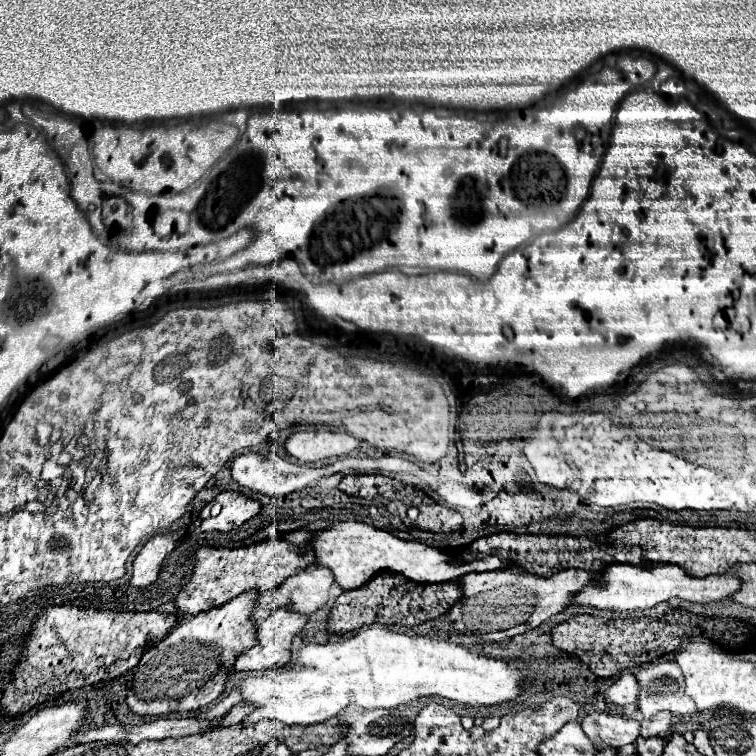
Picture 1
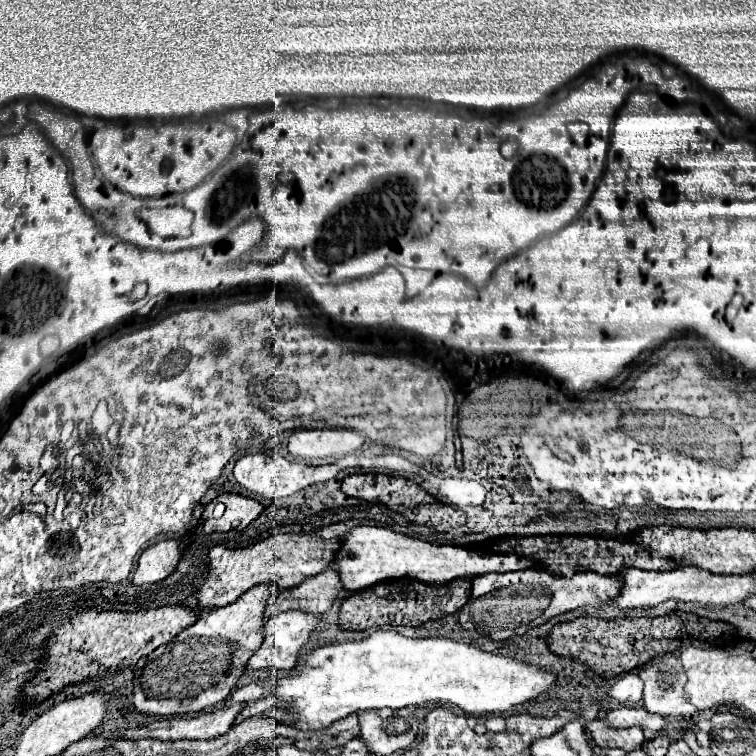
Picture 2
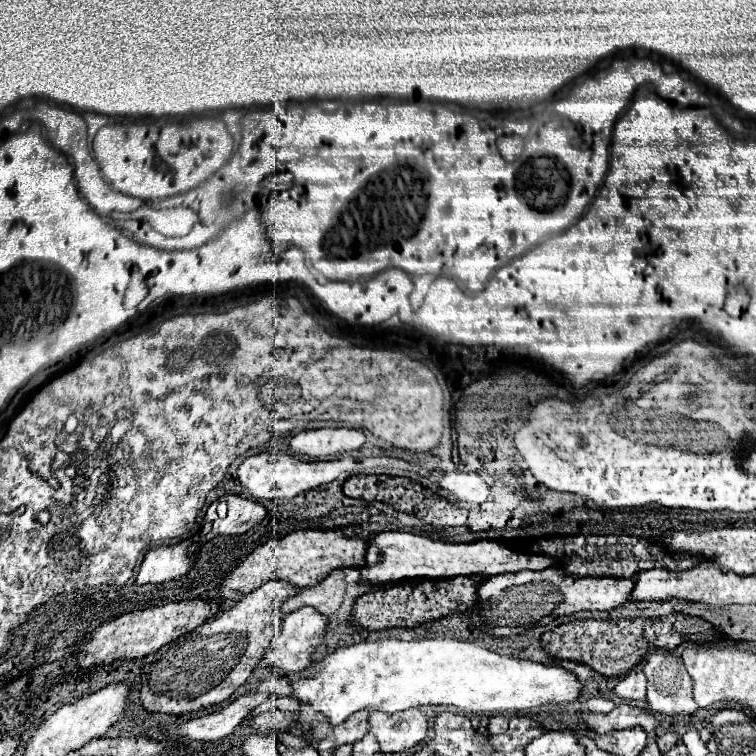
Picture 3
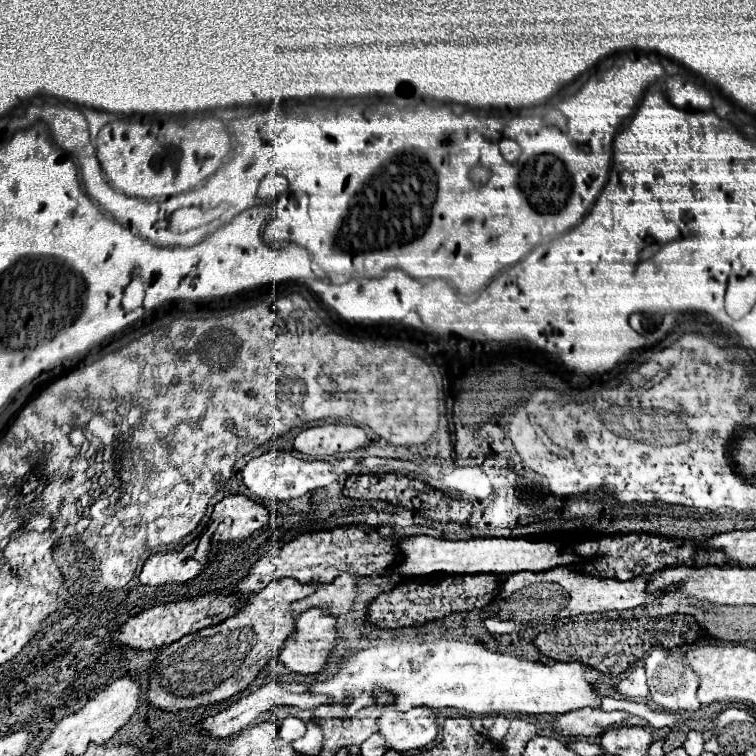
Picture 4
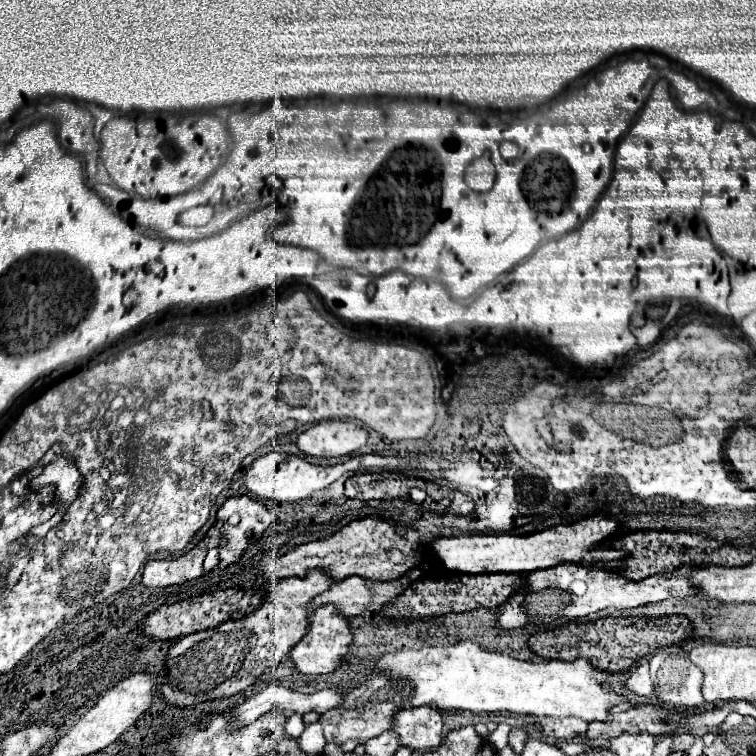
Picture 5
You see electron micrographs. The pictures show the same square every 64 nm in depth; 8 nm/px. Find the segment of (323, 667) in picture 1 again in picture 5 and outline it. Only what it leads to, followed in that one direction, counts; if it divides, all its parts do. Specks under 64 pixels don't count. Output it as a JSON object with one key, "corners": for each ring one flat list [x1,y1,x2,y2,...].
{"corners":[[458,642,452,646,428,646,418,650,386,650,378,654,374,660,370,660,370,672,356,676,336,690,340,694,346,694,366,682,368,676,374,674,386,674,396,682,404,682,412,686,412,706,434,706,440,710,456,708,456,710,470,710,476,714,490,714,490,712,512,712,512,714,530,714,530,716,552,716,552,718,566,718,566,716,578,716,582,720,610,720,608,708,618,702,626,702,628,698,624,694,614,694,610,690,604,690,594,680,594,668,588,664,588,660,578,658,572,664,560,662,560,660,548,660,548,662,530,662,530,660,516,660,512,656,504,656,498,652,488,652,480,648,476,642]]}

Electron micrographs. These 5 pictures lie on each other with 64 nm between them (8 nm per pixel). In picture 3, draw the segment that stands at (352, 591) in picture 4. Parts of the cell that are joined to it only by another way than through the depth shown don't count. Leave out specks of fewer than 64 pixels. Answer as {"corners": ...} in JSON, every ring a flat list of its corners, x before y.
{"corners":[[344,570,330,572,316,586,300,588,294,596,288,596,280,610,282,610,282,614,288,614,288,612,294,612,302,606,312,606,312,608,316,608,316,612,330,616,338,610,342,596,344,596,344,588,346,588]]}

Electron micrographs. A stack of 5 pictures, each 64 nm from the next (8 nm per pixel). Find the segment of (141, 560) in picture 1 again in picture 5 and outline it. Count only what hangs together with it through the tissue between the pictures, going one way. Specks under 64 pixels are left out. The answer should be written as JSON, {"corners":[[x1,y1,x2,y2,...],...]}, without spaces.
{"corners":[[190,550,178,558,150,560,142,572,142,584,148,588,164,588,170,584,184,584,192,578,202,576,202,552,204,550,200,550,196,556,196,550]]}

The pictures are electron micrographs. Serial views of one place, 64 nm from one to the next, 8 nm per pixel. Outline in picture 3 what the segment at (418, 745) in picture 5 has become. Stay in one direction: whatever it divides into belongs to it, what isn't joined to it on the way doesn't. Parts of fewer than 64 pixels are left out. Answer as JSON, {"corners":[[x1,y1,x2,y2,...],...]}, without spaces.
{"corners":[[410,708,396,714,372,712,368,716,370,732,380,744,380,752,398,754,414,748,424,740,428,730,426,714,418,708]]}

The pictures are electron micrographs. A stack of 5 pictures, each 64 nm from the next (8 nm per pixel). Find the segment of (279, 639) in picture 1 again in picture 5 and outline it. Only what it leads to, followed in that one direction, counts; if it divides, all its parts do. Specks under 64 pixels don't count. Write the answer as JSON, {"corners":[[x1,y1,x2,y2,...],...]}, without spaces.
{"corners":[[326,604,316,608,308,618,308,632,302,636,298,644,292,646,290,660,302,674,326,674,342,664,350,642,352,634,348,628,348,620,342,614,338,614,336,608,332,608,332,604]]}

